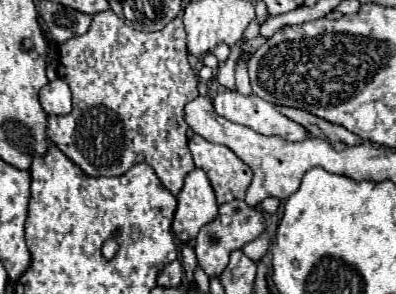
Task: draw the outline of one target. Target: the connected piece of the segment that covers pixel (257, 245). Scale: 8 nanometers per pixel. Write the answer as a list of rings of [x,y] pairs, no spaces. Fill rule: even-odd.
[[[264,231],[258,239],[254,239],[250,245],[246,245],[242,251],[244,251],[252,261],[260,261],[260,259],[264,257],[268,245],[270,245],[270,235]]]

